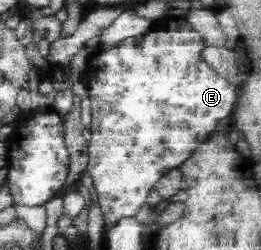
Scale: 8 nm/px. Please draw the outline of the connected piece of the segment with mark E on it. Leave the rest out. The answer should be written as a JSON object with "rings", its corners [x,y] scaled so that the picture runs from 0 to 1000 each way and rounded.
{"rings":[[[644,64],[625,76],[598,76],[582,88],[571,124],[540,144],[513,144],[513,152],[475,152],[467,168],[452,168],[437,192],[398,200],[379,192],[364,212],[349,212],[337,240],[330,288],[322,288],[322,320],[330,320],[326,348],[333,352],[333,392],[349,408],[352,480],[345,480],[345,560],[330,564],[330,600],[337,620],[333,684],[352,700],[356,740],[368,756],[368,784],[375,784],[375,824],[391,840],[398,864],[398,928],[414,932],[452,888],[490,876],[521,872],[536,832],[559,816],[563,784],[575,760],[590,760],[598,728],[636,704],[644,688],[667,672],[690,672],[736,624],[736,604],[751,600],[793,552],[797,540],[820,528],[843,496],[851,472],[866,472],[900,428],[912,400],[912,352],[897,344],[904,332],[874,332],[812,260],[797,256],[774,224],[774,208],[789,192],[778,148],[736,112],[720,80],[690,72],[651,72]]]}

